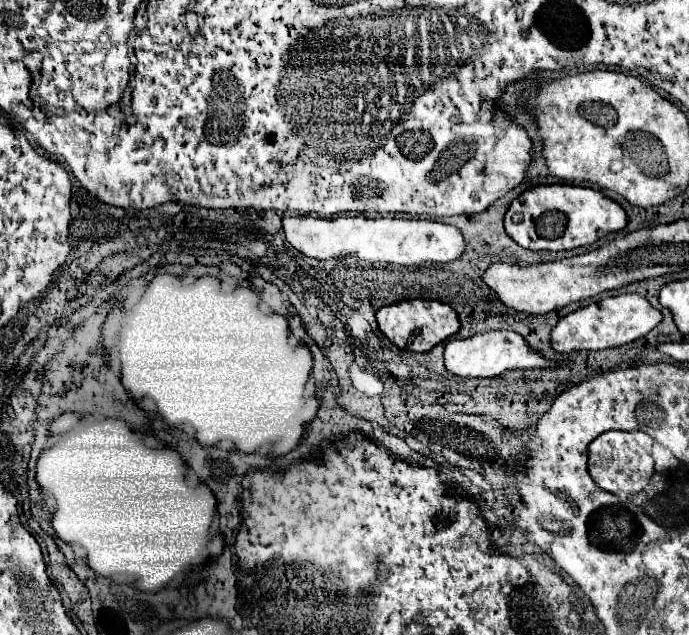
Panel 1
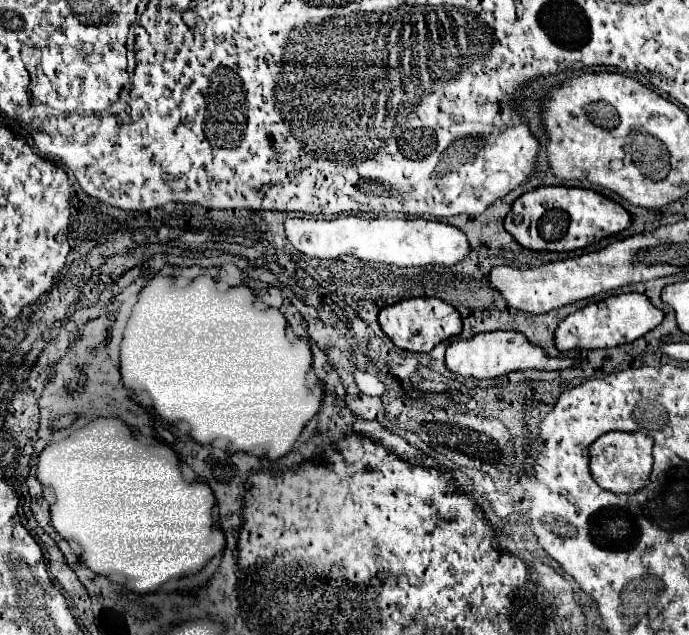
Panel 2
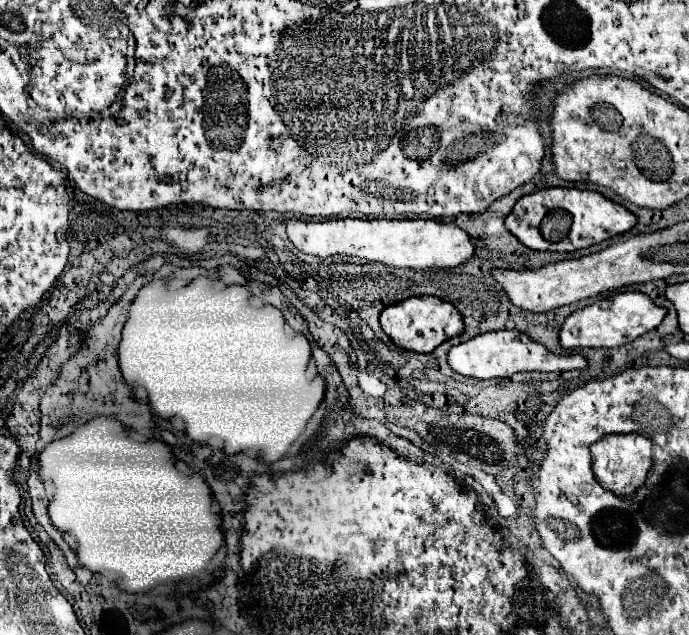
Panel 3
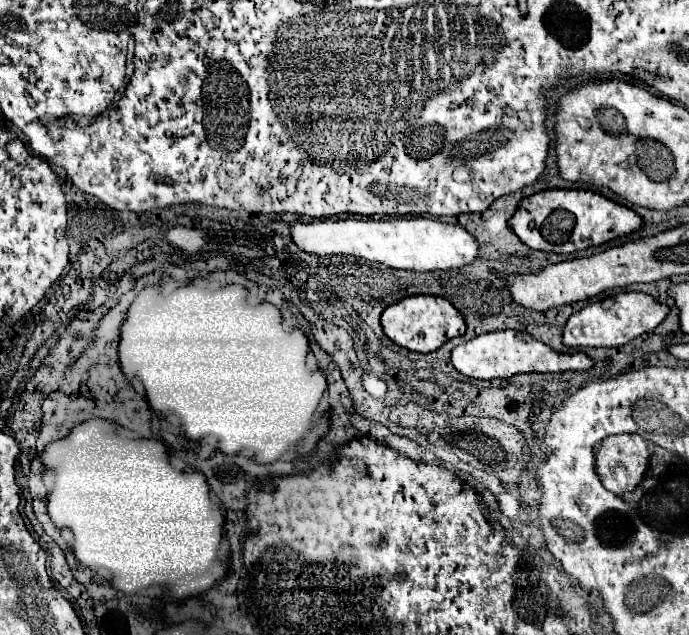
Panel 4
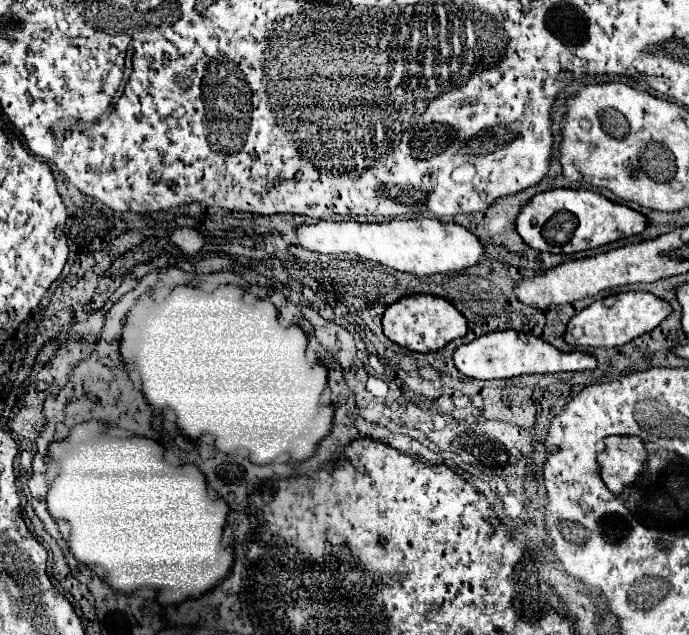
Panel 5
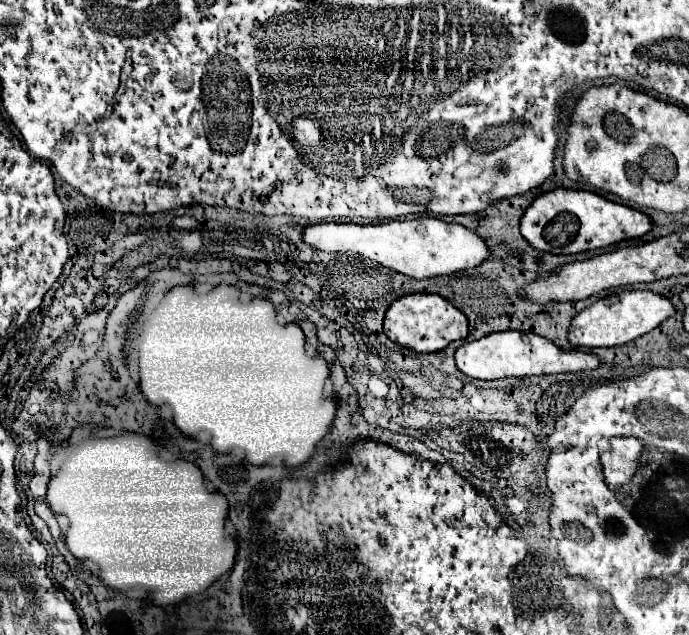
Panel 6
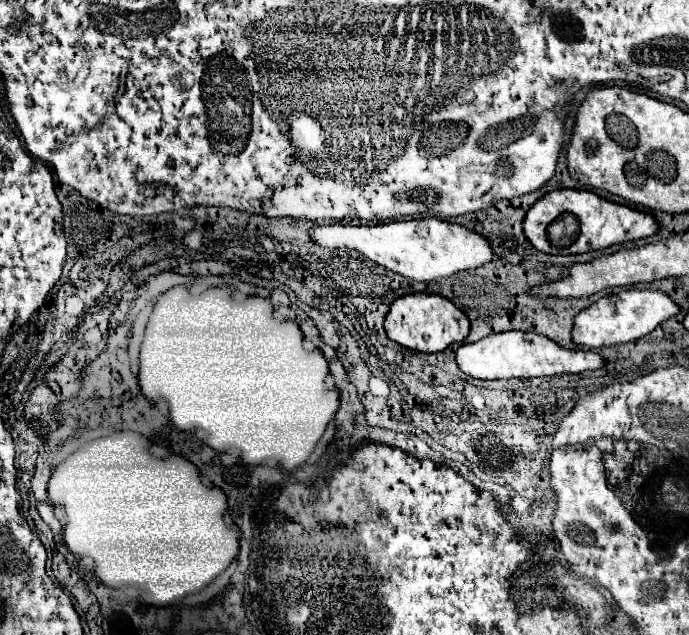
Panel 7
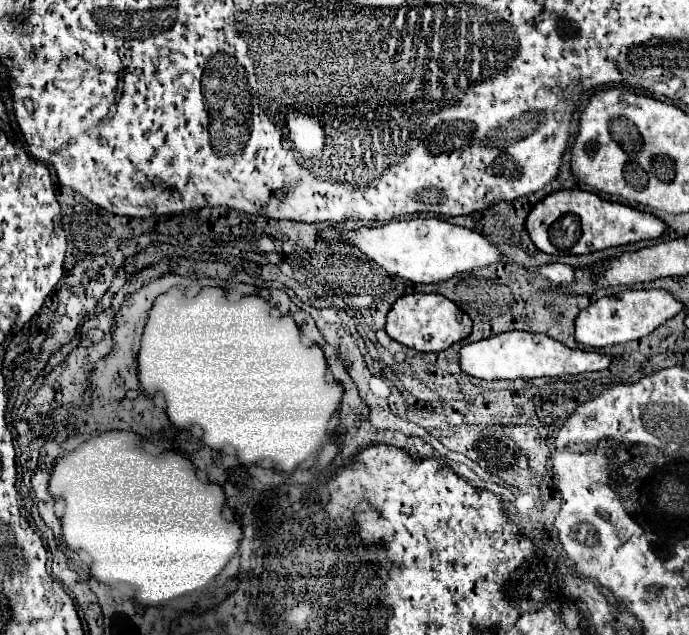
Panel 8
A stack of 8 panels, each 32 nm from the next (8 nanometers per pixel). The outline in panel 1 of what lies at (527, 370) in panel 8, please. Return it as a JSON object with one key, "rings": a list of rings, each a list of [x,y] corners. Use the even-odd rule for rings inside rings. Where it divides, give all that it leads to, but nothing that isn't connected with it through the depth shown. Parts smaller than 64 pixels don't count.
{"rings":[[[512,330],[484,332],[466,340],[450,340],[444,350],[444,364],[448,372],[462,378],[494,378],[508,370],[526,370],[526,368],[558,368],[566,362],[546,360],[540,352],[536,352],[528,342]]]}

